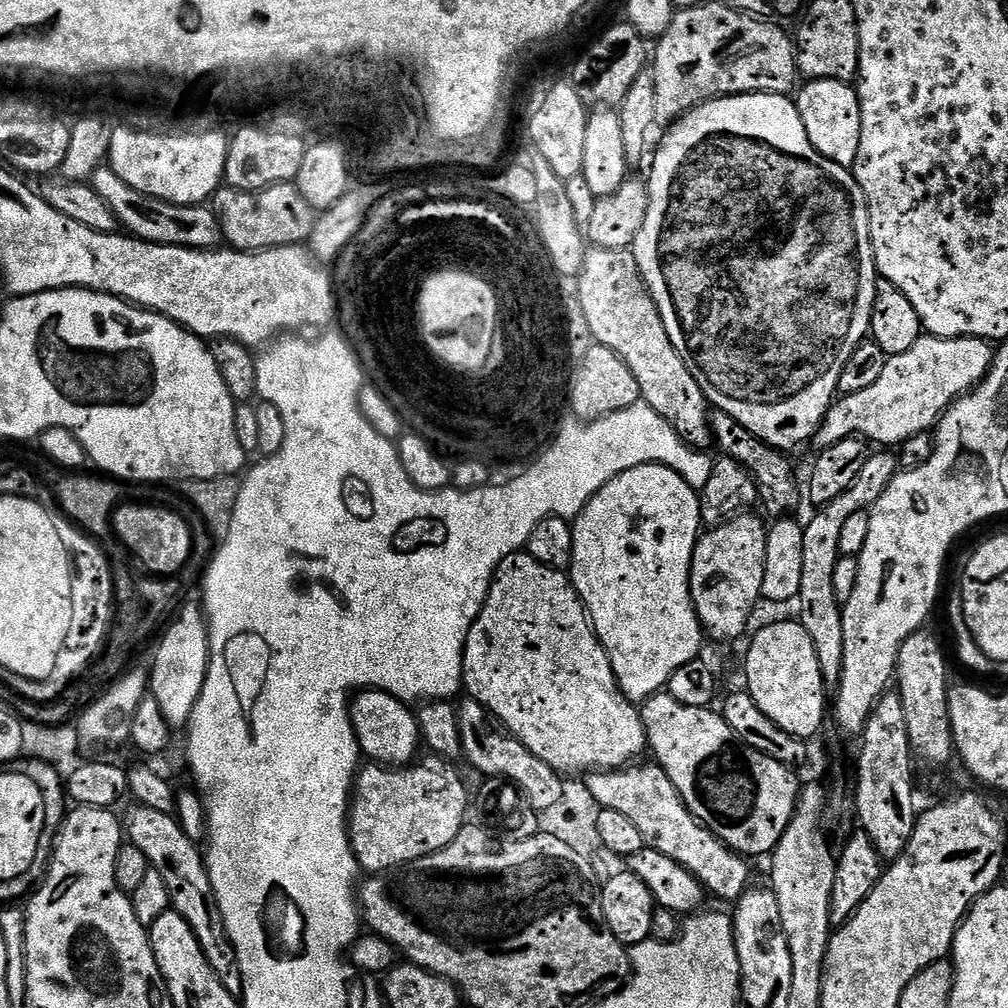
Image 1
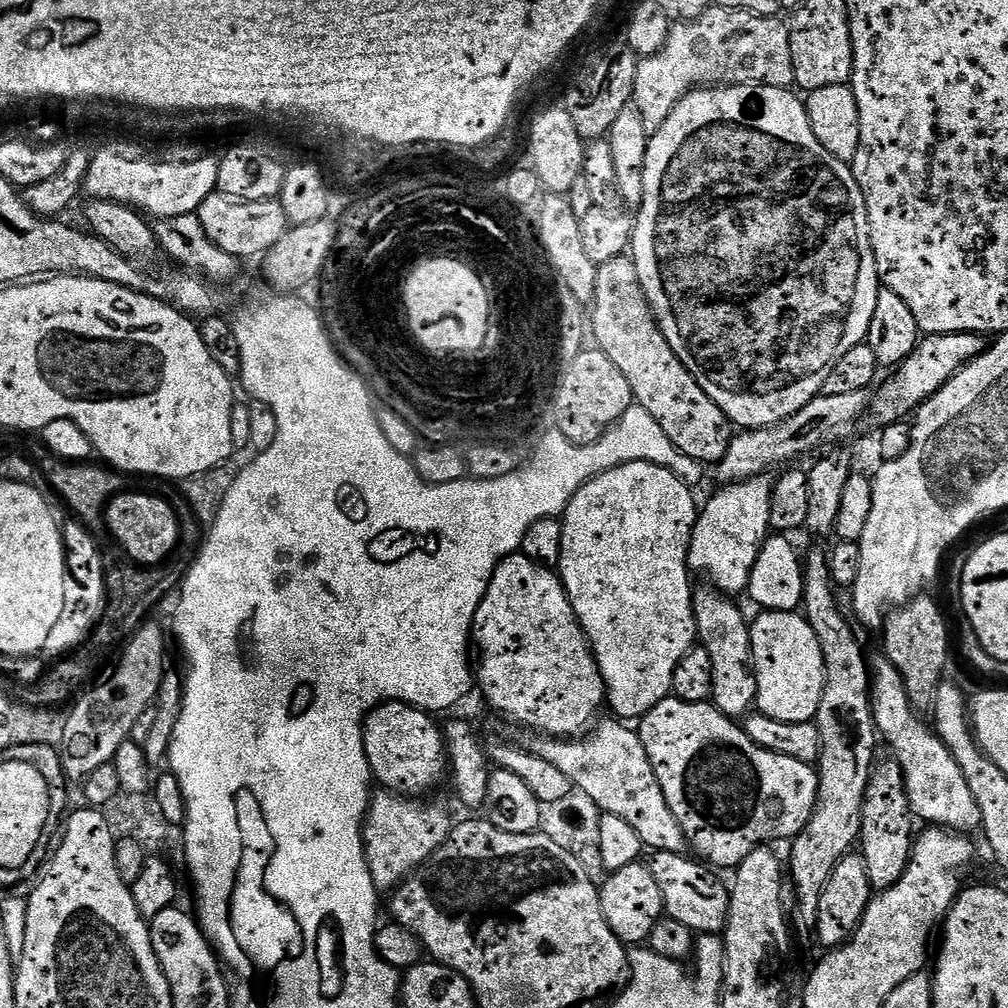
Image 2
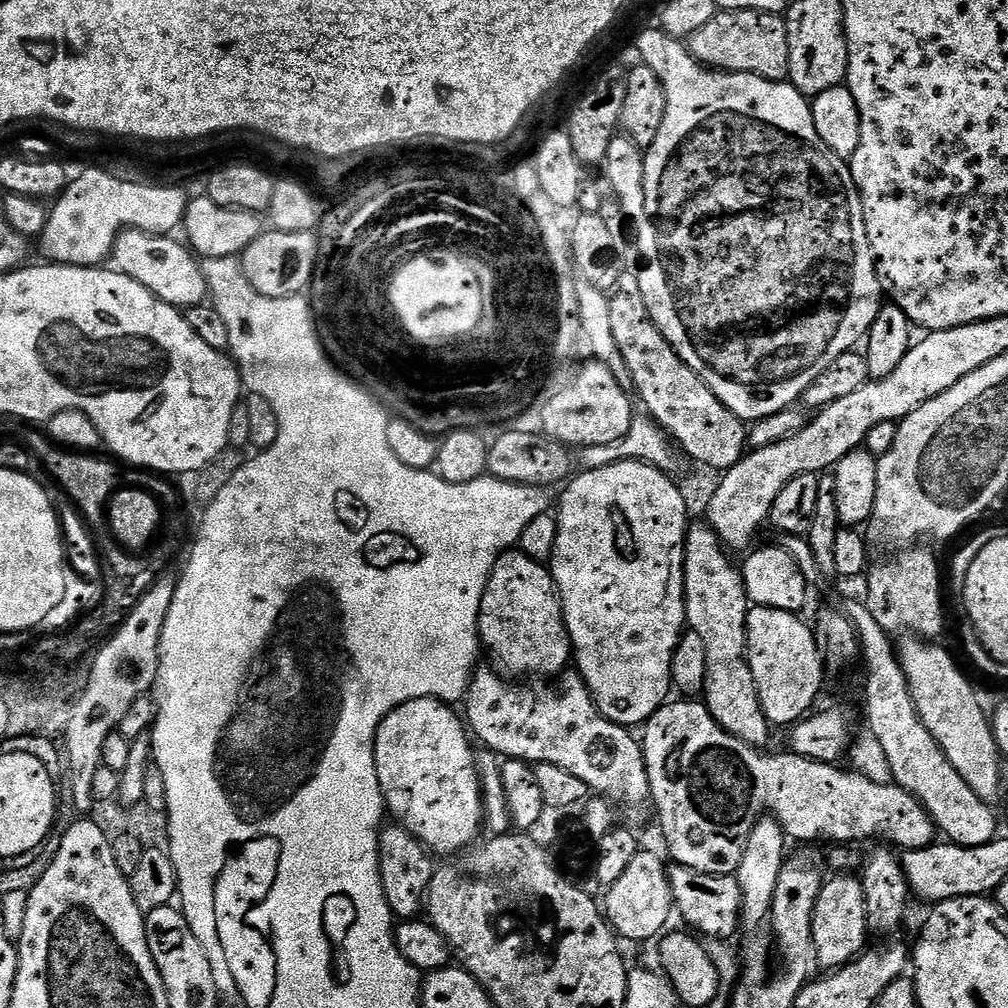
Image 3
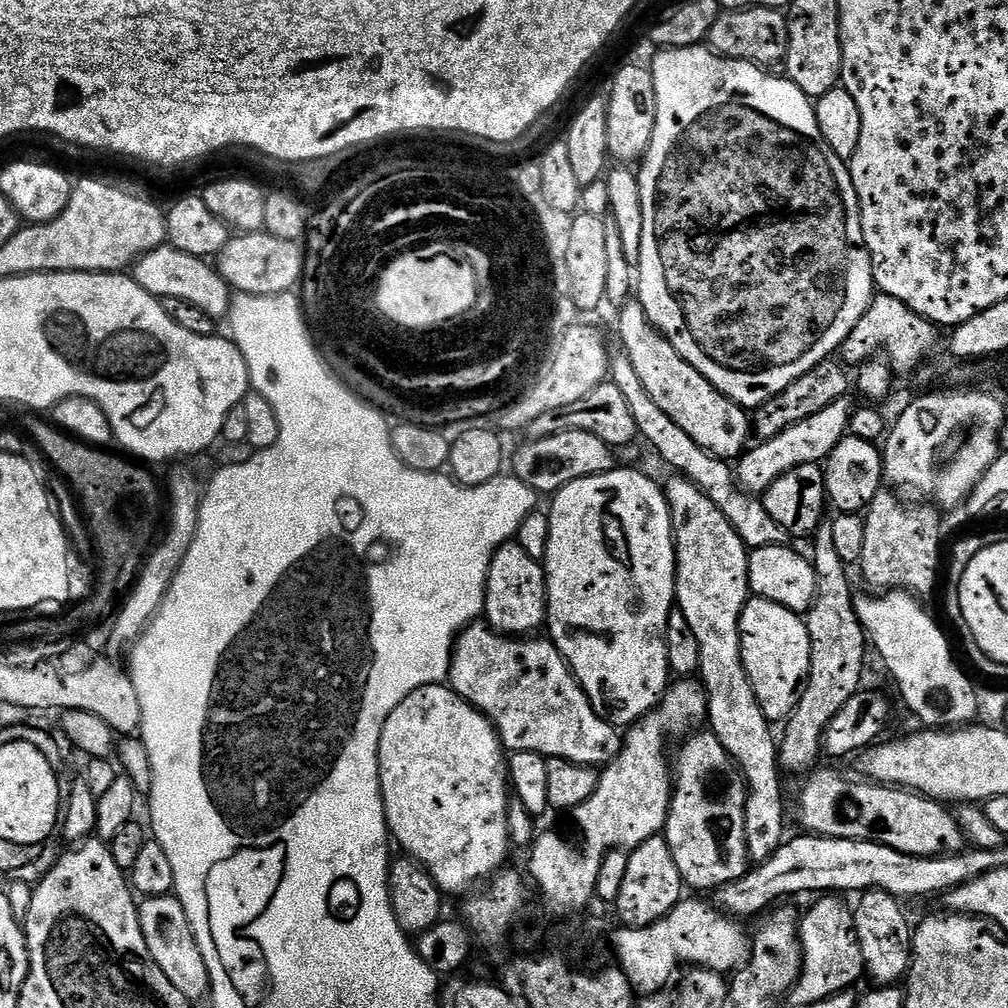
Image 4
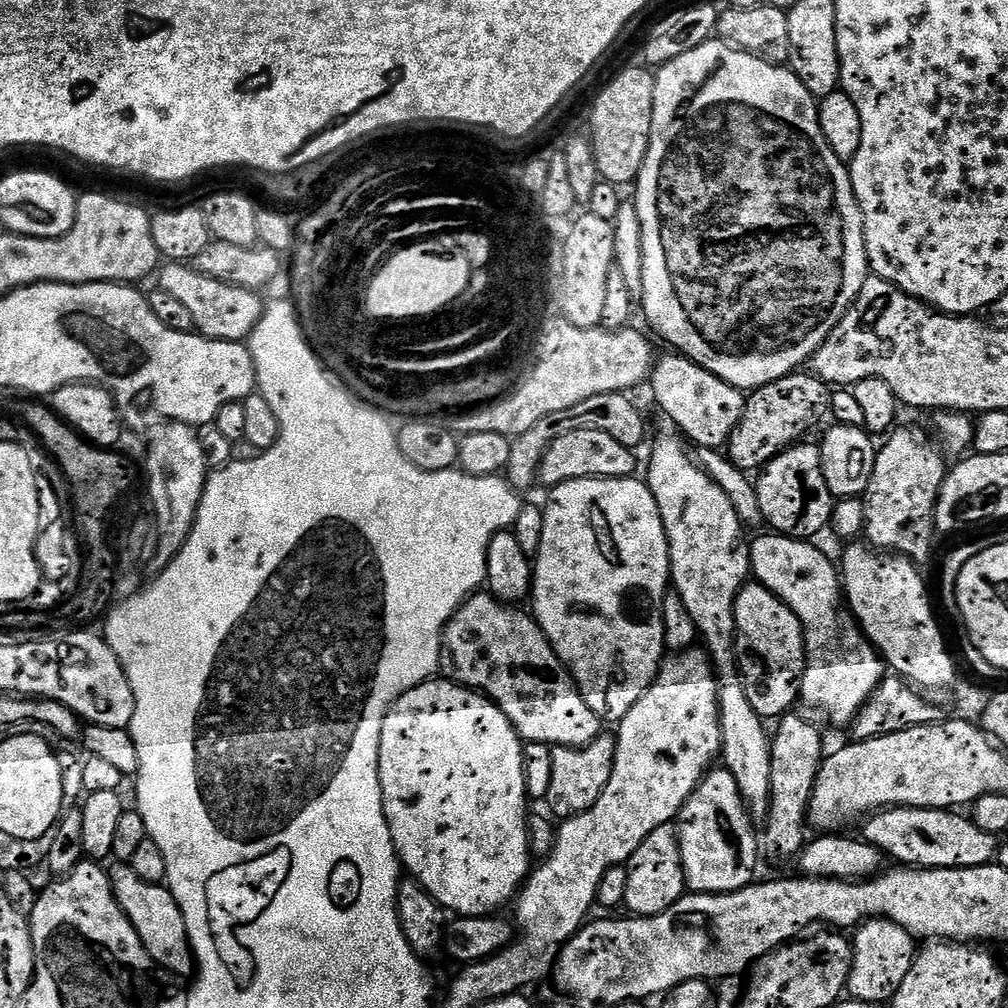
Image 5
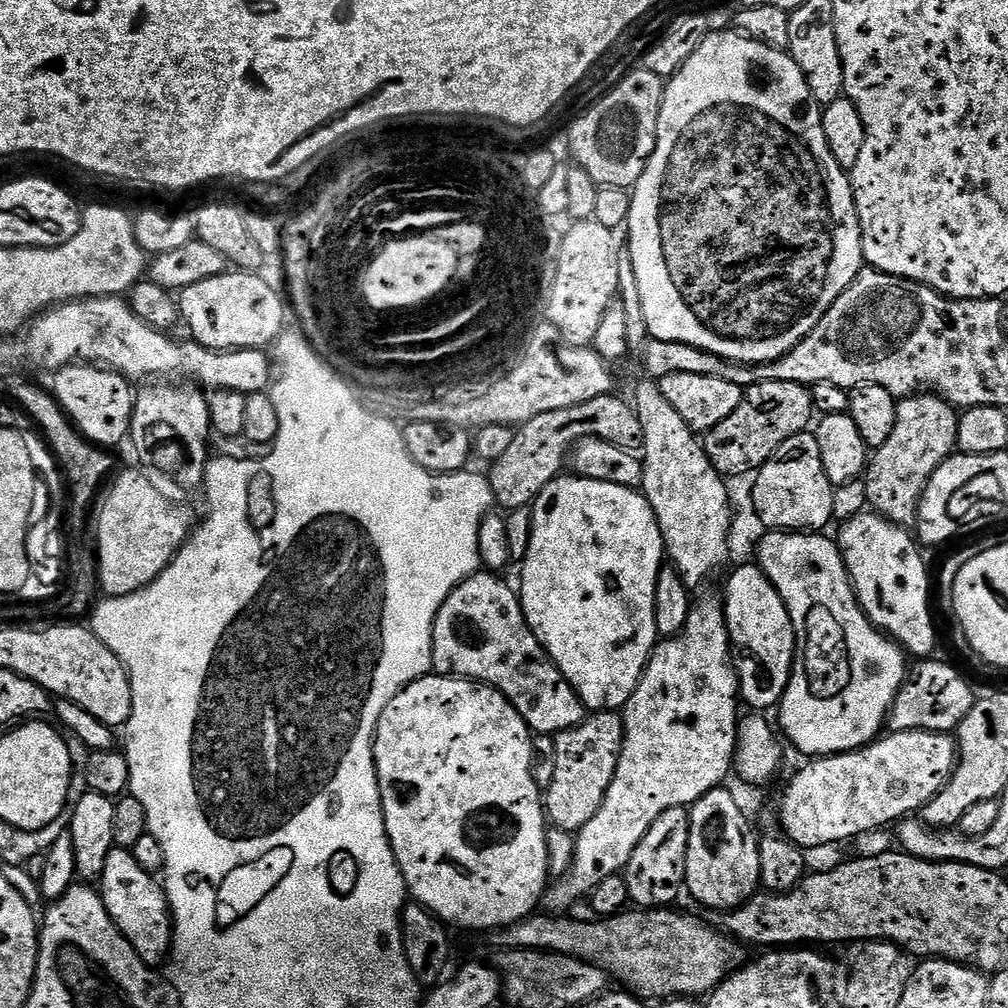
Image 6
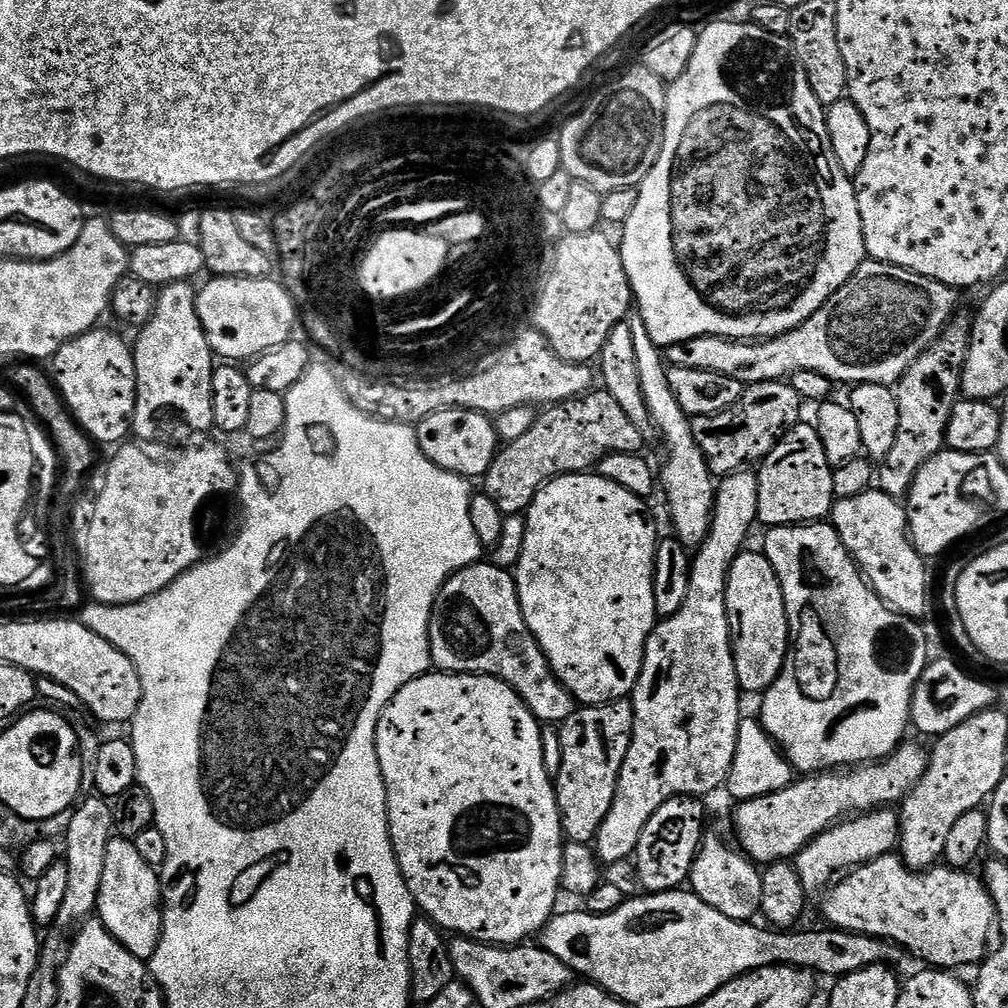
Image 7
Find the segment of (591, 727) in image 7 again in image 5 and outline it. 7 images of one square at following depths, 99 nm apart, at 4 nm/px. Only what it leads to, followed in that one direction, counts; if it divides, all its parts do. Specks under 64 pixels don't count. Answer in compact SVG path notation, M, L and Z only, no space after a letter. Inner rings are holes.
M602 734L594 742L581 748L553 747L554 775L550 778L550 794L546 801L546 807L553 812L551 815L560 816L561 821L566 821L572 816L590 810L594 802L602 798L602 790L606 790L606 782L610 782L615 753L616 737L612 734Z

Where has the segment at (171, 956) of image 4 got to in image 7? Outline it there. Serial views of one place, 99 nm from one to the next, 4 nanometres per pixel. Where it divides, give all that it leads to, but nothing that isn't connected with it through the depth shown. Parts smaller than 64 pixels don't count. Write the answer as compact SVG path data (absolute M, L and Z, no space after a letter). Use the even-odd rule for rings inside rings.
M113 838L106 846L106 862L102 866L102 890L96 903L98 918L106 930L134 958L151 961L164 925L164 910L160 894L160 878L157 869L146 866L138 855L135 842Z

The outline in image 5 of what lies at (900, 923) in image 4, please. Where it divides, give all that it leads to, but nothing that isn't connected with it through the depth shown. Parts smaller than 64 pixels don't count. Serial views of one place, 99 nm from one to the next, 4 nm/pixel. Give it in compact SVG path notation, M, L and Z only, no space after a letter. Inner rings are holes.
M874 917L865 920L855 929L852 945L852 972L848 976L847 995L854 1000L870 1002L874 1006L887 1005L898 994L906 974L910 974L912 963L916 961L918 941L898 922Z

